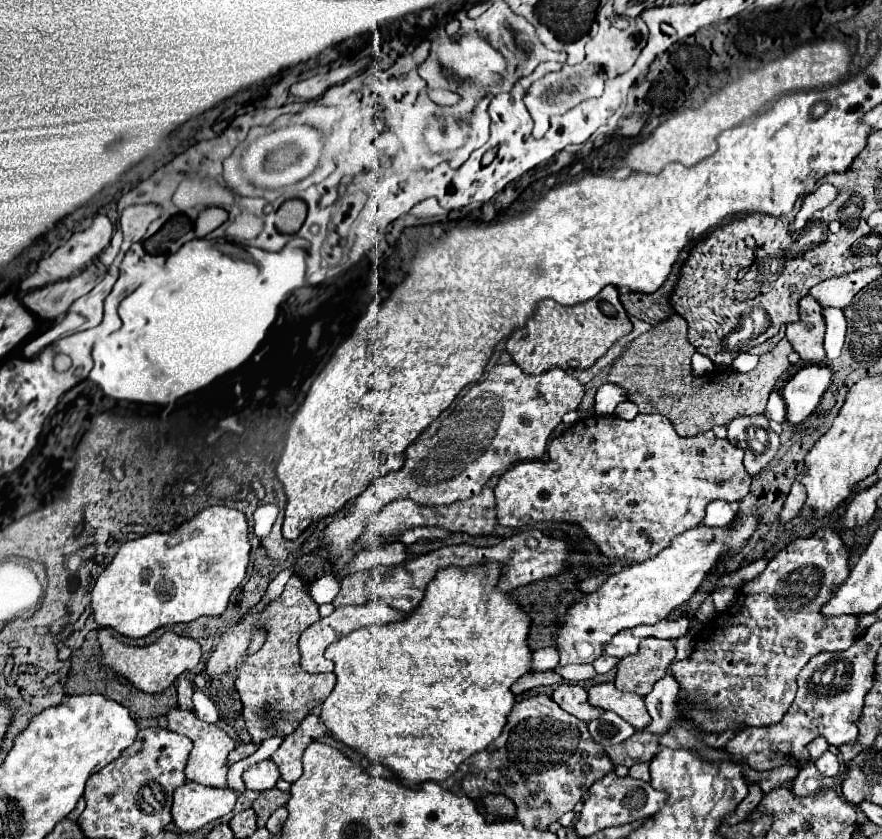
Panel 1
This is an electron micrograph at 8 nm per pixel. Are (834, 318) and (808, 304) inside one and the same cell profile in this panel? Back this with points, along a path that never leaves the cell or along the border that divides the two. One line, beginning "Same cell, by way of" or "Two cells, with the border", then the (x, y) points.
Two cells, with the border (824, 307), (823, 316), (825, 319), (826, 329), (824, 339), (822, 339), (822, 345), (824, 348), (826, 361)

